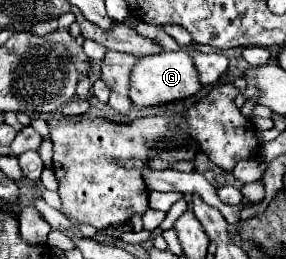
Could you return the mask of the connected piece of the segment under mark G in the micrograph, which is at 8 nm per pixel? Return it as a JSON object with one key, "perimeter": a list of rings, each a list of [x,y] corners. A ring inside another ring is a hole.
{"perimeter":[[[188,45],[178,53],[162,51],[158,55],[138,59],[138,63],[130,75],[132,103],[138,107],[154,107],[154,105],[164,105],[164,103],[172,103],[172,101],[180,101],[180,99],[196,95],[202,89],[202,85],[198,81],[198,71],[196,71],[192,57],[190,57],[192,51],[196,51],[196,47]]]}

